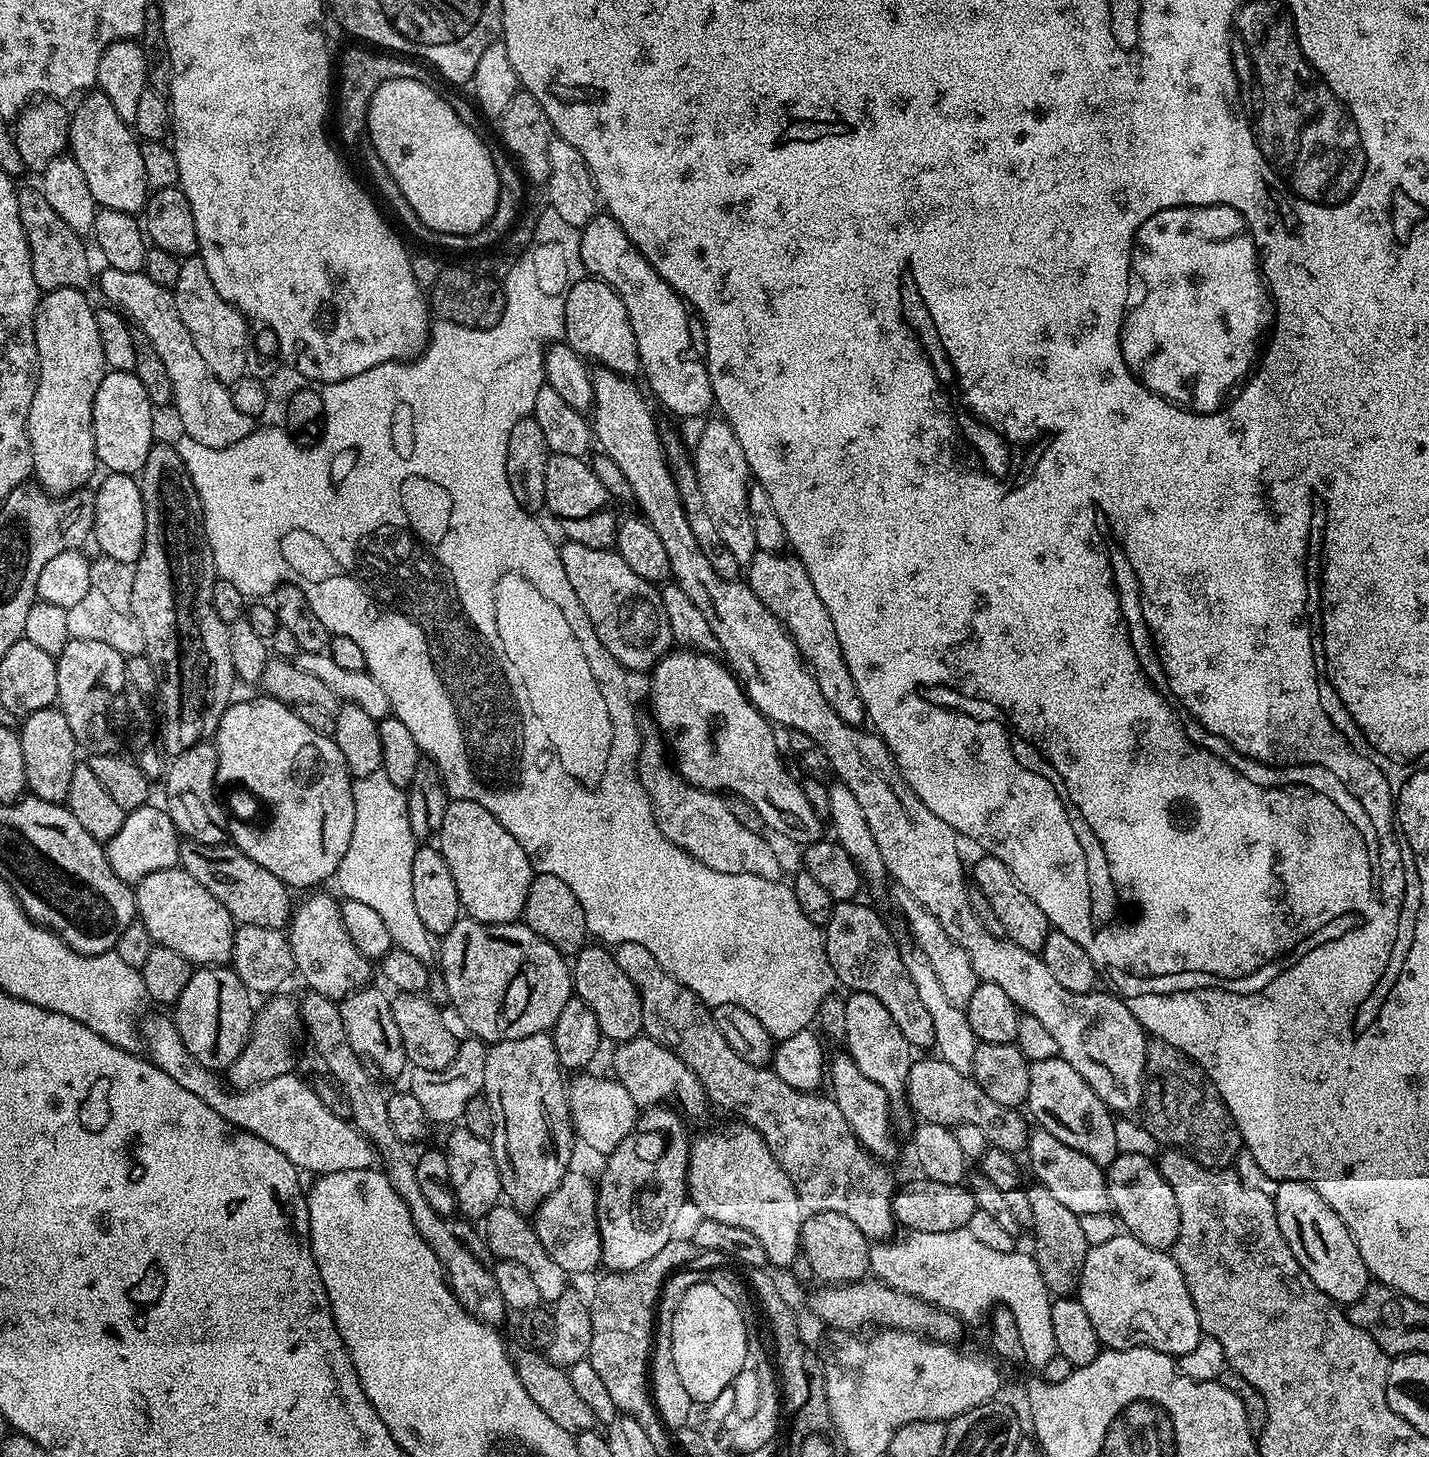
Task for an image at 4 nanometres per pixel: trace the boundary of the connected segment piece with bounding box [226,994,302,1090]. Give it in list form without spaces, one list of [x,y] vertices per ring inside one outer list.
[[[276,994],[264,1009],[255,1013],[252,1021],[252,1035],[248,1037],[248,1045],[242,1054],[226,1070],[227,1083],[233,1089],[243,1090],[255,1088],[262,1082],[270,1082],[270,1078],[289,1075],[292,1064],[292,1047],[296,1039],[302,1036],[302,1021],[297,1001],[287,1000],[284,994]]]

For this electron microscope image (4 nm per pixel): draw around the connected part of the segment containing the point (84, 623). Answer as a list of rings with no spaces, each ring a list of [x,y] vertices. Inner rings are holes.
[[[101,555],[99,559],[91,561],[90,590],[86,590],[86,595],[78,601],[78,606],[68,609],[66,626],[69,637],[74,640],[106,642],[106,646],[114,646],[114,650],[118,650],[125,658],[143,657],[146,652],[146,638],[142,634],[138,618],[134,618],[132,605],[135,567],[105,555]]]

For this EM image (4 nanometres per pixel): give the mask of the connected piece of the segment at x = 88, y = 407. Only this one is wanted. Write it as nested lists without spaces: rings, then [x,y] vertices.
[[[59,288],[47,293],[36,309],[36,358],[38,375],[36,393],[28,415],[28,441],[32,447],[34,480],[45,492],[56,498],[75,493],[98,468],[94,446],[94,394],[102,382],[106,365],[102,354],[102,342],[98,338],[98,326],[93,305],[88,305],[85,293],[79,288]]]

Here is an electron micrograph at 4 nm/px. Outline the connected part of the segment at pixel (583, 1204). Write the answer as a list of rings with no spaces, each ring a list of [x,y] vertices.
[[[570,1170],[562,1182],[548,1197],[540,1203],[534,1213],[534,1229],[542,1246],[567,1274],[588,1272],[591,1268],[600,1268],[601,1239],[597,1224],[597,1185],[592,1184],[577,1170]]]

